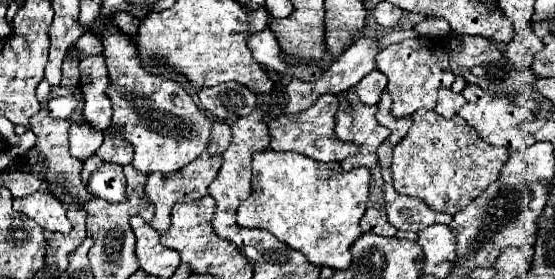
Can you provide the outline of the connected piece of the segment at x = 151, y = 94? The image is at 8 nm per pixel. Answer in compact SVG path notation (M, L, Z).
M114 24L100 26L100 30L102 30L102 44L104 44L108 76L110 76L110 88L106 92L110 92L110 100L112 100L112 108L114 108L112 126L120 126L120 128L124 126L124 138L134 146L132 166L144 174L174 172L174 170L186 166L188 162L196 160L210 146L210 138L212 138L210 130L214 126L214 120L196 106L194 98L184 90L184 86L180 82L146 72L140 66L134 42L130 38L122 36L122 32L118 32L118 28L114 28Z

